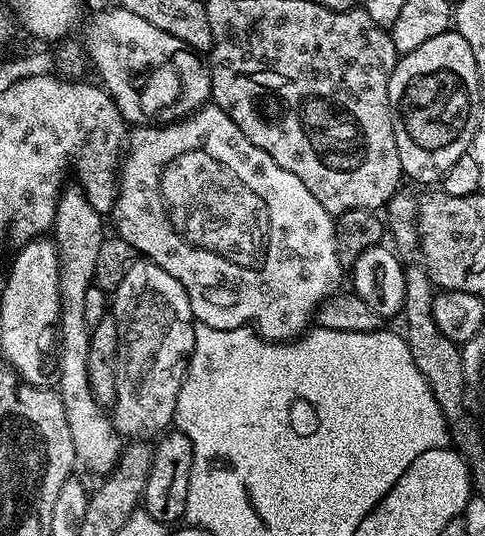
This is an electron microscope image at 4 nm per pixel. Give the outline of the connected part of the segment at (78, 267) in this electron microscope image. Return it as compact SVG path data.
M67 188L62 196L58 198L58 210L52 230L52 240L58 247L58 270L60 271L60 311L62 319L60 322L60 348L58 350L58 371L56 374L56 388L60 399L64 403L64 415L68 415L68 431L72 431L72 443L77 460L82 461L94 473L107 475L113 472L118 463L118 457L124 448L123 438L114 428L113 420L104 414L104 407L92 395L92 387L88 383L88 343L90 342L91 326L84 319L84 295L90 285L95 284L96 258L100 256L100 247L104 240L102 233L103 214L88 203L86 194L81 188Z

